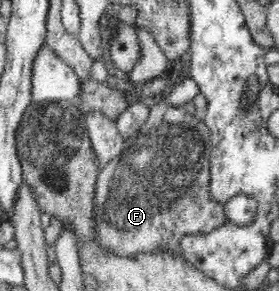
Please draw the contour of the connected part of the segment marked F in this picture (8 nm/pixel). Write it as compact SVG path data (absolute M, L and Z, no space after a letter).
M164 101L157 104L152 104L150 107L150 115L141 128L133 136L124 139L124 147L121 152L102 166L99 174L96 176L96 187L94 188L94 216L91 217L91 222L94 223L94 236L90 238L88 246L94 250L98 257L104 258L132 258L137 254L171 254L181 255L181 239L187 235L204 235L210 233L218 225L222 225L226 221L224 204L212 200L211 192L209 192L209 184L211 183L210 168L210 128L195 115L190 115L182 107L174 108L169 106Z

